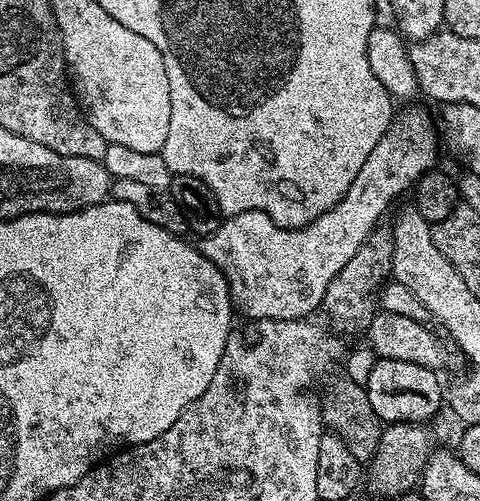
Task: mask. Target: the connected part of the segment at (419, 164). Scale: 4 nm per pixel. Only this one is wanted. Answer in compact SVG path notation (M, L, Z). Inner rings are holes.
M404 110L393 117L388 131L374 144L374 152L366 156L366 160L352 175L348 190L334 206L327 207L324 213L317 214L303 224L289 228L280 226L261 210L247 210L241 214L225 217L213 234L205 234L199 239L198 248L224 273L228 281L228 291L232 297L232 305L237 315L245 314L248 320L269 318L270 320L294 320L308 318L315 310L324 305L326 288L330 288L330 280L342 272L343 266L358 252L362 240L370 236L370 232L381 221L380 218L388 210L388 205L395 200L396 194L403 190L411 191L420 181L423 174L437 165L436 134L427 114L422 110Z

